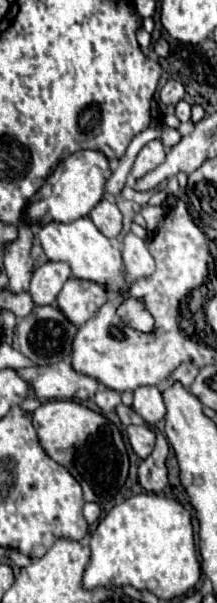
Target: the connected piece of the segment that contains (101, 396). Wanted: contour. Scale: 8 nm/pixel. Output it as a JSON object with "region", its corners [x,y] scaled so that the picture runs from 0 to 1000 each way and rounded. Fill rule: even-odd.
{"region":[[[456,643],[429,663],[438,663],[438,670],[447,670],[484,687],[521,683],[521,680],[558,670],[558,657],[548,657],[539,650],[502,647],[502,643]]]}

